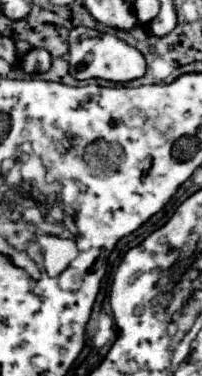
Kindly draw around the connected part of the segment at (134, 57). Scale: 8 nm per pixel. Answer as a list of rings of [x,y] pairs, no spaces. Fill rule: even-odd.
[[[75,27],[71,31],[71,39],[89,39],[89,51],[85,49],[85,53],[69,53],[69,65],[71,65],[71,75],[77,79],[105,79],[105,81],[113,81],[113,83],[125,83],[125,81],[133,81],[145,75],[147,65],[145,65],[145,57],[141,55],[141,51],[137,51],[135,47],[127,45],[125,41],[117,39],[115,35],[109,33],[101,33],[89,27]]]

